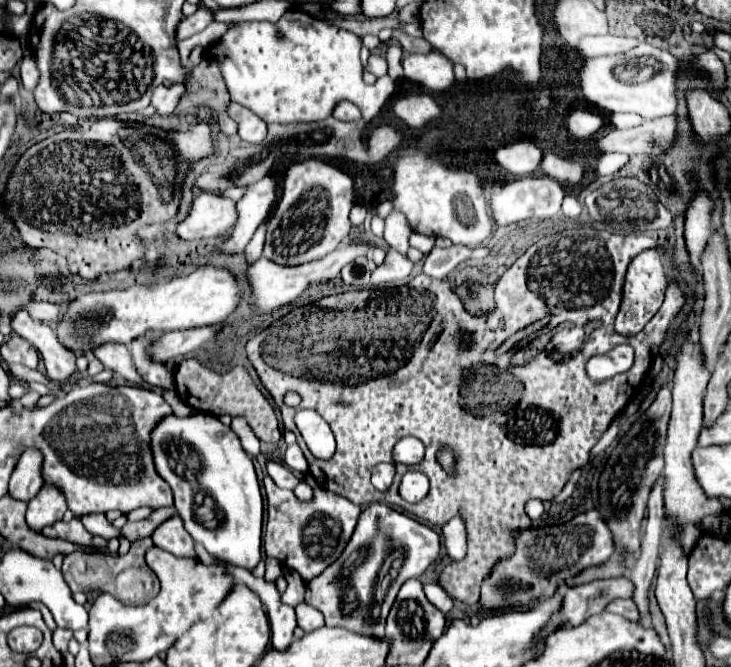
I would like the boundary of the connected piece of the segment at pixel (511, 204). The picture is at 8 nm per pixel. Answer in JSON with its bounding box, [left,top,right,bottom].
[490,176,566,226]

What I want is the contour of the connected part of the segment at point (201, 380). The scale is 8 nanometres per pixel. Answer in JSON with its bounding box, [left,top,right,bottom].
[174,358,282,444]

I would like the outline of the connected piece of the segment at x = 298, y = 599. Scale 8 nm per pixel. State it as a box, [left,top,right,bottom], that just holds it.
[281,570,306,607]

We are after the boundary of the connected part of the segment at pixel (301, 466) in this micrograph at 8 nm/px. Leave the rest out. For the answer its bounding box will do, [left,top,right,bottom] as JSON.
[284,443,308,474]

